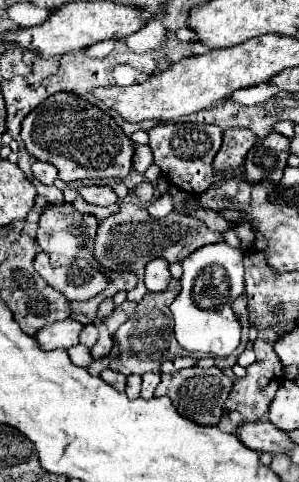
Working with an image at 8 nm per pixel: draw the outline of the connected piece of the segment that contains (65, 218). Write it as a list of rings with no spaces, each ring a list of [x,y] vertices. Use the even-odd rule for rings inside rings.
[[[69,203],[51,205],[41,215],[39,231],[37,231],[37,243],[49,255],[49,259],[55,267],[71,265],[75,259],[95,261],[93,259],[93,239],[95,239],[97,225],[99,225],[99,221],[93,215],[81,215]]]

